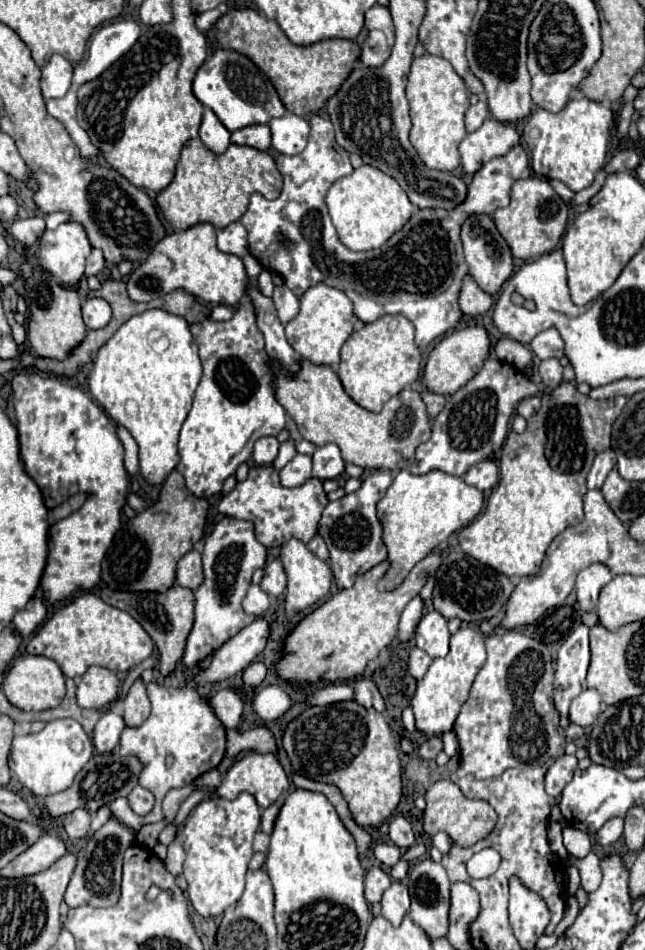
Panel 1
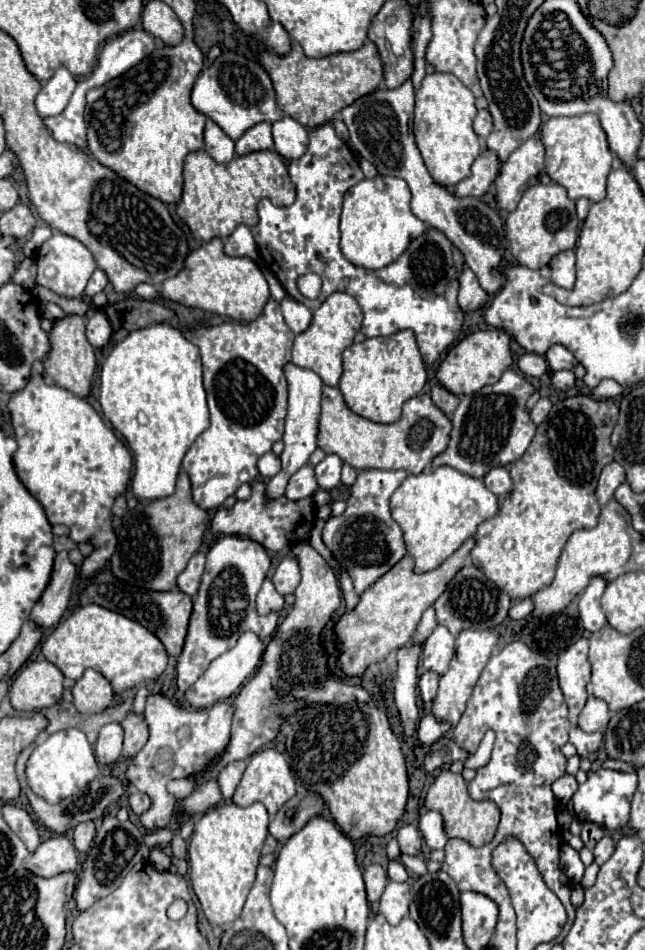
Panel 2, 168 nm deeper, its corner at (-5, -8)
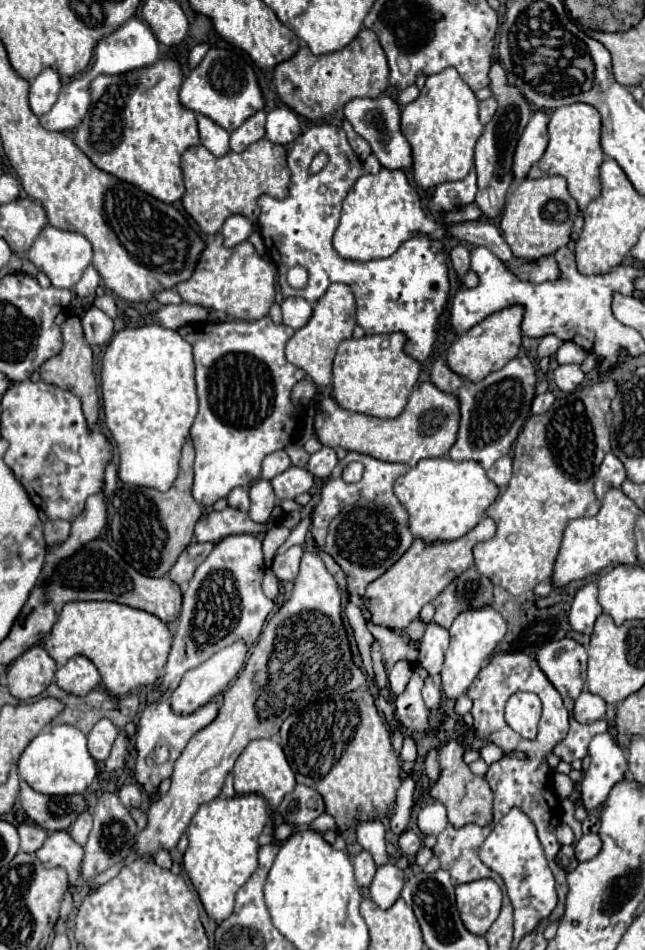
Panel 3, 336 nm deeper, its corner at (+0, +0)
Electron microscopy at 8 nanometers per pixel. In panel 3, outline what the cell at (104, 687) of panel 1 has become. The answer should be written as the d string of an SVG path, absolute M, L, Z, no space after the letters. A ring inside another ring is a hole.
M73 656L65 666L57 668L55 682L65 692L71 692L75 696L85 696L101 682L101 676L89 658Z

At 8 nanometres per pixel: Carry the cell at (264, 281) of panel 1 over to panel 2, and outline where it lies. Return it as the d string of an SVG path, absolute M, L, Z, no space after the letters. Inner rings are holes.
M268 300L262 314L252 322L224 322L220 326L194 326L184 332L184 336L200 348L202 364L204 364L204 388L208 394L208 410L210 410L210 426L192 442L190 450L184 456L182 470L188 474L192 484L194 502L202 510L216 510L224 504L228 496L236 492L236 488L244 482L254 482L258 478L256 462L262 454L272 450L272 444L282 440L284 434L284 418L288 406L288 384L282 372L282 366L290 362L290 350L294 342L294 332L286 326L280 304L276 300Z

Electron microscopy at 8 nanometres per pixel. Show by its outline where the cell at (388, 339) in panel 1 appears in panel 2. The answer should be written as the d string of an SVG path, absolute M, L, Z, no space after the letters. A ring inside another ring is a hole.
M400 330L392 336L366 338L344 350L344 374L340 392L350 410L372 422L394 422L400 418L402 404L421 393L426 384L426 368L416 346L412 330Z

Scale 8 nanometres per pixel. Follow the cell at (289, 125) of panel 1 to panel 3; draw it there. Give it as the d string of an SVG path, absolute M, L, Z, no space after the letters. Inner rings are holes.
M275 108L267 114L267 138L275 144L291 144L299 134L301 134L301 126L299 126L299 118L291 108Z

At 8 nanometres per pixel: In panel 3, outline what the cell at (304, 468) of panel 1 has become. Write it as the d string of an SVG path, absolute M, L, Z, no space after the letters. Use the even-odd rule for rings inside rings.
M291 466L287 472L275 476L275 480L271 480L271 486L277 500L285 500L285 498L293 500L299 494L309 492L309 488L313 486L313 476L305 468Z

